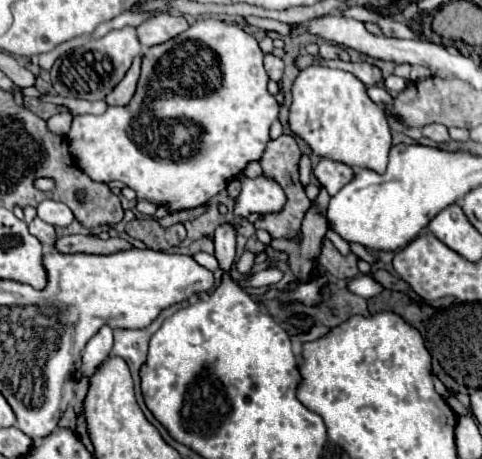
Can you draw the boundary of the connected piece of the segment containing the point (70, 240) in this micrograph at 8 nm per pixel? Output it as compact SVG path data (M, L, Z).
M62 236L56 240L56 250L66 254L114 254L120 250L128 250L132 244L122 238L100 240L96 236Z

